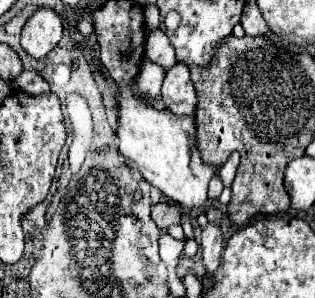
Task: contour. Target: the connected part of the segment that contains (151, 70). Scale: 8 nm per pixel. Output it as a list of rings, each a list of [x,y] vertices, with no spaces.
[[[146,58],[142,62],[142,70],[140,70],[138,78],[136,78],[136,86],[138,86],[140,96],[144,96],[144,98],[156,98],[160,94],[164,74],[166,74],[166,70],[160,68],[160,64],[154,64],[154,62],[150,62]]]

